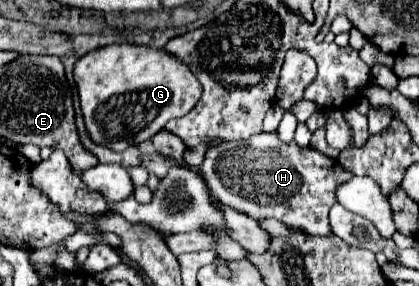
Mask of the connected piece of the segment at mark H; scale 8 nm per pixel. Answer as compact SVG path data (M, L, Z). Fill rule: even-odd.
M260 133L248 141L226 141L220 147L214 147L206 153L200 171L206 177L212 197L218 199L222 205L238 209L256 221L268 217L280 219L288 227L298 227L316 237L332 235L332 229L328 225L328 211L336 203L336 189L348 179L352 179L350 171L342 169L342 165L338 165L336 159L330 159L310 147L298 147L296 143L290 145L282 143L278 141L276 133Z

